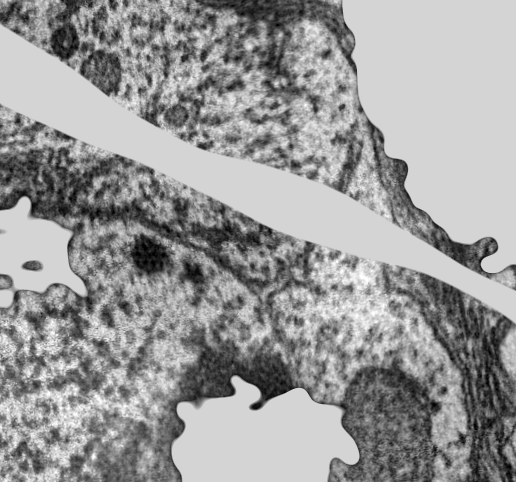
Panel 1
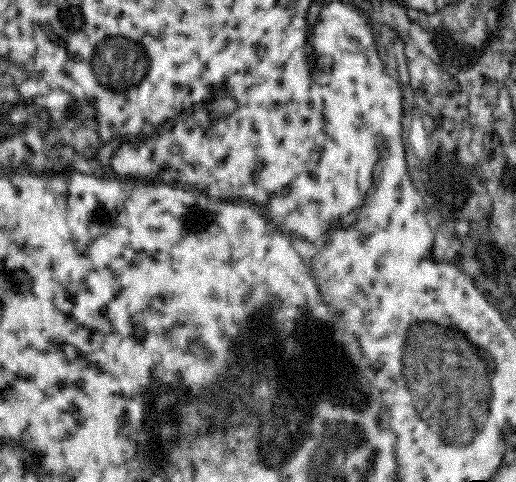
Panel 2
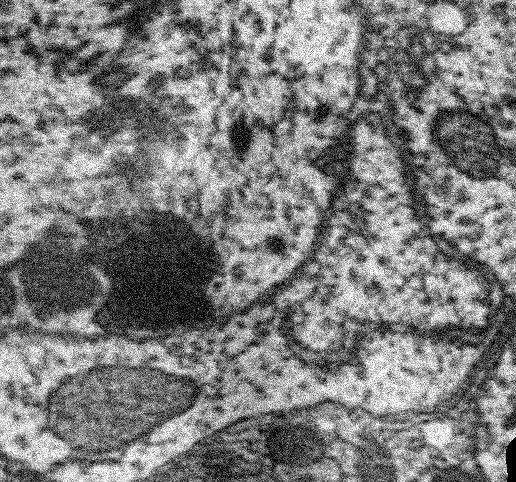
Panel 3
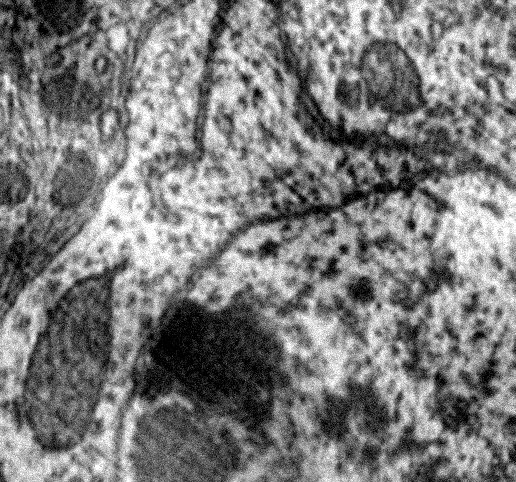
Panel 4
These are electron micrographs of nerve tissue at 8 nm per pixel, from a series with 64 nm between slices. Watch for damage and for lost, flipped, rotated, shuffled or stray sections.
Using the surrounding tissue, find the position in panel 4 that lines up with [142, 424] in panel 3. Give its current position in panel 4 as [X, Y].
[47, 342]

